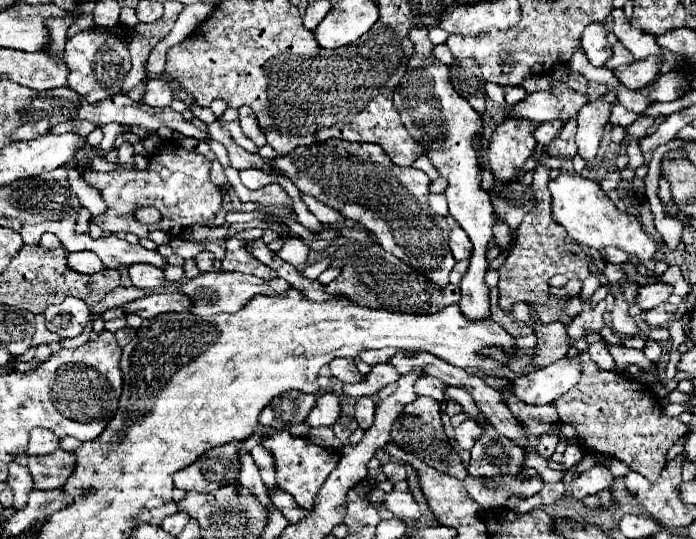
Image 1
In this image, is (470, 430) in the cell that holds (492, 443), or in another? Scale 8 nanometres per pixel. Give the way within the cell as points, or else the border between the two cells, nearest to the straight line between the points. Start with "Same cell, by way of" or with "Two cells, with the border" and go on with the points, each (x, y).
Two cells, with the border (470, 450), (475, 446), (475, 443), (478, 443), (478, 440), (481, 438), (481, 435), (483, 434), (482, 424)

